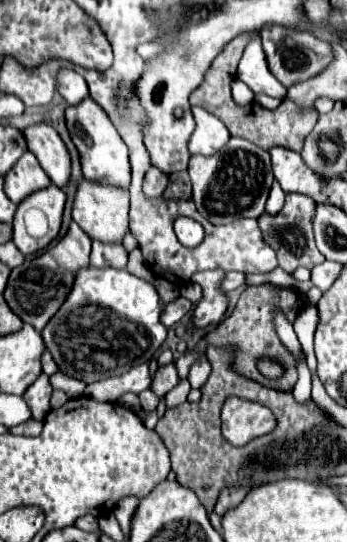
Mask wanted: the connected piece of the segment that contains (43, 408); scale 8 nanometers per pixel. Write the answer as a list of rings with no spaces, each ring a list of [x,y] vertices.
[[[45,373],[31,387],[25,389],[23,399],[29,405],[29,409],[33,413],[33,419],[43,421],[45,415],[51,411],[51,405],[49,405],[51,391],[53,391],[53,387],[49,383],[49,375],[45,375]]]

